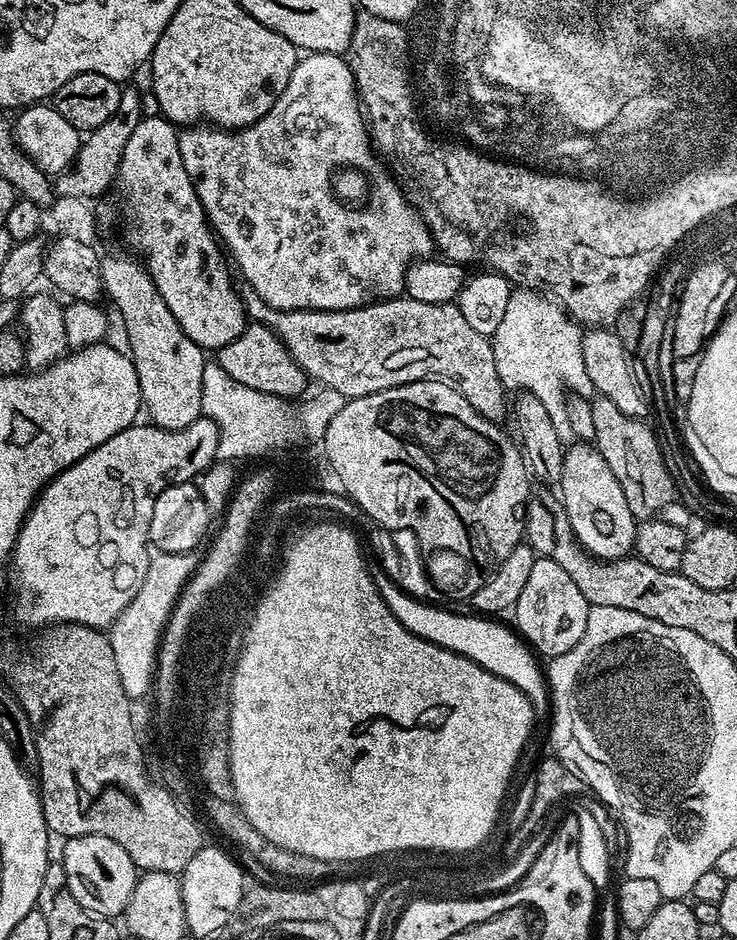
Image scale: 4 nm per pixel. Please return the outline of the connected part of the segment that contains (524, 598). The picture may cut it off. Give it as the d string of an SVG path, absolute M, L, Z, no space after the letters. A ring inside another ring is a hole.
M540 556L530 569L526 586L522 586L522 594L518 594L518 602L514 607L517 624L515 627L519 635L541 657L561 656L574 647L578 638L582 638L582 630L586 630L589 607L586 598L582 598L582 590L574 586L570 574L566 574L566 570L558 566L558 562Z

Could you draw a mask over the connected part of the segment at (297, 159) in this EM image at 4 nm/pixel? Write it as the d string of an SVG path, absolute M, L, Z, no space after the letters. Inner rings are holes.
M309 52L301 55L294 66L294 74L290 74L290 82L286 82L286 90L282 90L278 102L274 102L274 106L262 118L258 118L258 122L254 122L248 128L239 129L237 132L215 126L185 127L178 138L178 150L182 150L182 166L194 182L196 193L204 207L204 213L207 214L208 221L217 237L226 247L231 261L234 264L236 262L240 267L240 272L246 280L244 282L252 287L271 308L277 308L283 312L290 310L341 312L351 308L361 308L363 304L370 304L377 300L391 300L405 291L408 268L414 261L433 255L434 241L427 222L420 217L420 211L408 201L403 188L389 175L385 165L381 163L373 149L372 137L369 136L366 127L366 116L362 111L356 91L356 79L343 55L334 52ZM341 168L356 168L370 177L368 208L353 206L351 203L337 199L333 191L333 175L334 170Z

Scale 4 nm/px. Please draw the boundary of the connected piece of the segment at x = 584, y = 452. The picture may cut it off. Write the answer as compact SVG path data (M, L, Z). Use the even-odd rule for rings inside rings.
M576 442L564 454L562 474L558 483L558 495L564 501L564 509L570 518L570 526L578 542L590 555L600 560L625 559L636 547L638 523L614 478L614 470L606 466L606 458L591 443Z

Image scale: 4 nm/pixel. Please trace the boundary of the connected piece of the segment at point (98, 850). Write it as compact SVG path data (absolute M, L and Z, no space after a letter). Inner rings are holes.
M69 836L63 841L63 844L62 863L66 870L66 886L70 890L70 894L74 894L74 898L78 898L78 902L87 912L93 912L94 915L105 918L119 917L130 902L130 894L134 894L134 886L138 879L138 869L130 858L130 854L126 854L126 850L122 850L122 846L118 846L118 842L114 842L114 838L105 836Z

